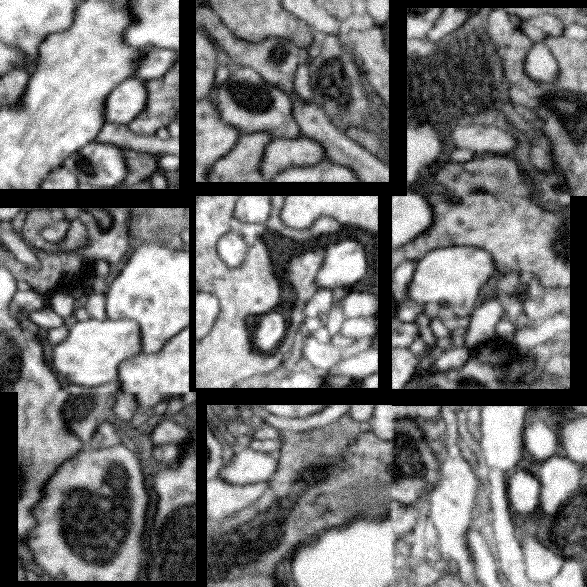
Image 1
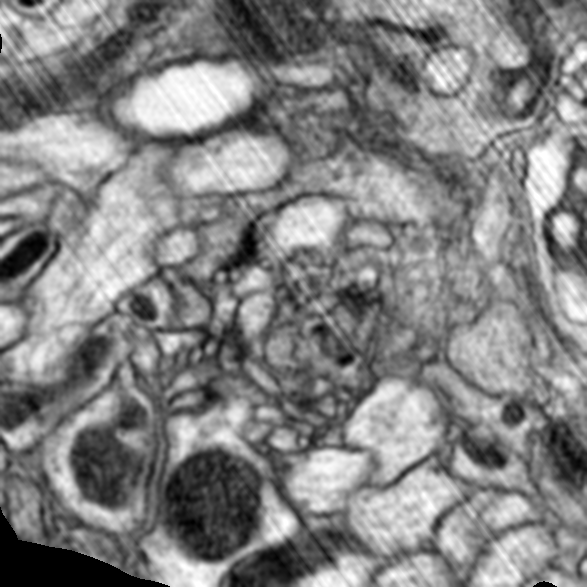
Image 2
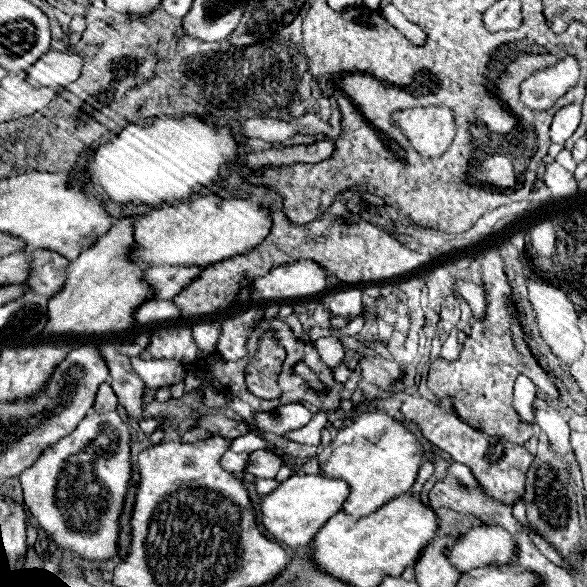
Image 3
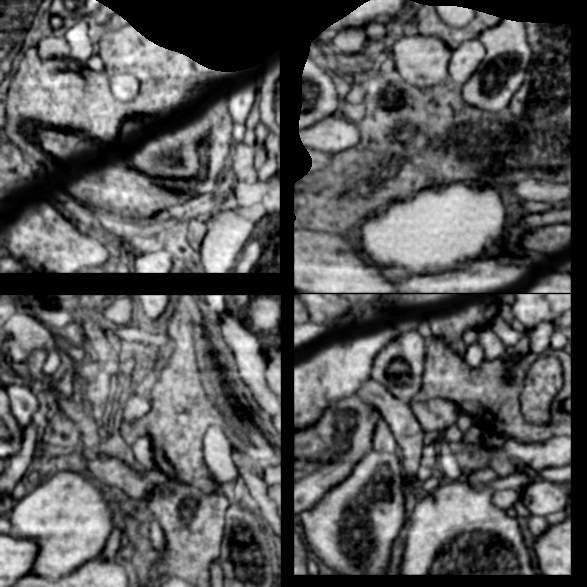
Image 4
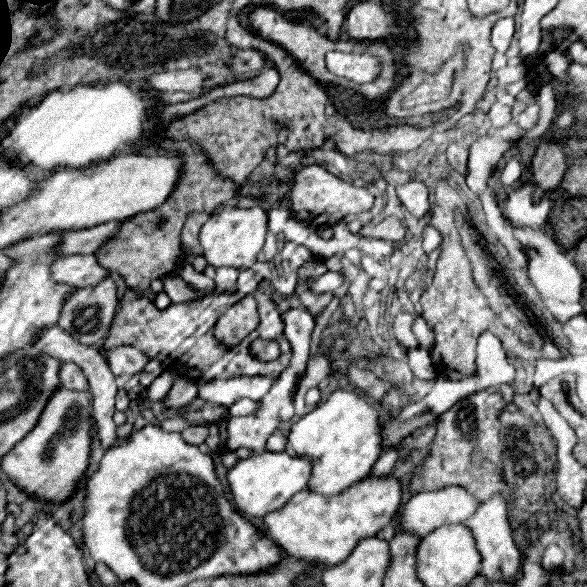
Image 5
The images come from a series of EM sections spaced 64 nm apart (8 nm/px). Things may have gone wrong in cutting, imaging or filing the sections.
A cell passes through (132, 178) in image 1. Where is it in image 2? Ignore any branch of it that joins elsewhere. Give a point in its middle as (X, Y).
(193, 310)

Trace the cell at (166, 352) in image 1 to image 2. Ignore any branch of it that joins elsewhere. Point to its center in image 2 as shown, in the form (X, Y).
(391, 521)

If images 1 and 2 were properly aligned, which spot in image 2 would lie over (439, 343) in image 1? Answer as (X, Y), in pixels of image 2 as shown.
(302, 290)

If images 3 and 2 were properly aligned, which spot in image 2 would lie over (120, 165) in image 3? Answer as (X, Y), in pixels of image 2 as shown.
(133, 105)

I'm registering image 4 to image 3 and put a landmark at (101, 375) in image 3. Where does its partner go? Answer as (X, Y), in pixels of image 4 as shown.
(381, 421)

